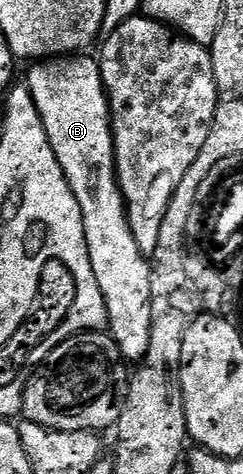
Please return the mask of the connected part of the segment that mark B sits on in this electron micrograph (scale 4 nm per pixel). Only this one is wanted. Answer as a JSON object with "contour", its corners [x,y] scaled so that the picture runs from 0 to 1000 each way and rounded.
{"contour":[[[313,110],[148,129],[132,137],[144,141],[111,156],[103,179],[169,245],[169,262],[202,287],[202,304],[235,329],[235,346],[251,346],[251,363],[267,363],[267,380],[300,414],[317,414],[317,430],[342,458],[342,508],[366,523],[383,582],[399,582],[416,624],[432,624],[453,709],[490,728],[510,757],[527,766],[568,768],[584,764],[597,743],[613,743],[621,555],[609,538],[584,536],[564,523],[564,506],[547,506],[547,489],[531,481],[523,430],[506,424],[490,384],[473,376],[473,306],[457,285],[457,230],[440,224],[440,188],[424,181],[403,129],[387,120],[354,122],[358,118],[354,112]]]}

